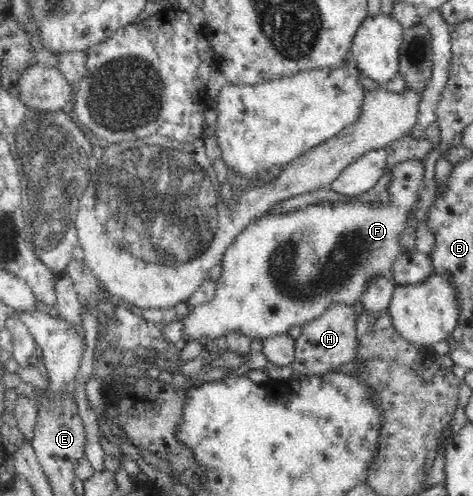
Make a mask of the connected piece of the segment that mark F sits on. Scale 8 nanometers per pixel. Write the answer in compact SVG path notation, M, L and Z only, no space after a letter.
M408 160L392 168L388 184L390 202L382 206L359 202L322 202L292 213L260 217L260 220L250 224L225 250L214 299L194 308L183 318L186 342L199 342L205 337L218 338L233 330L241 330L250 340L276 337L286 334L296 324L303 326L320 318L333 305L354 305L362 299L366 286L374 276L383 276L394 282L392 266L405 252L400 245L401 235L407 230L408 218L412 217L410 212L414 213L420 192L425 188L422 163L421 160Z

